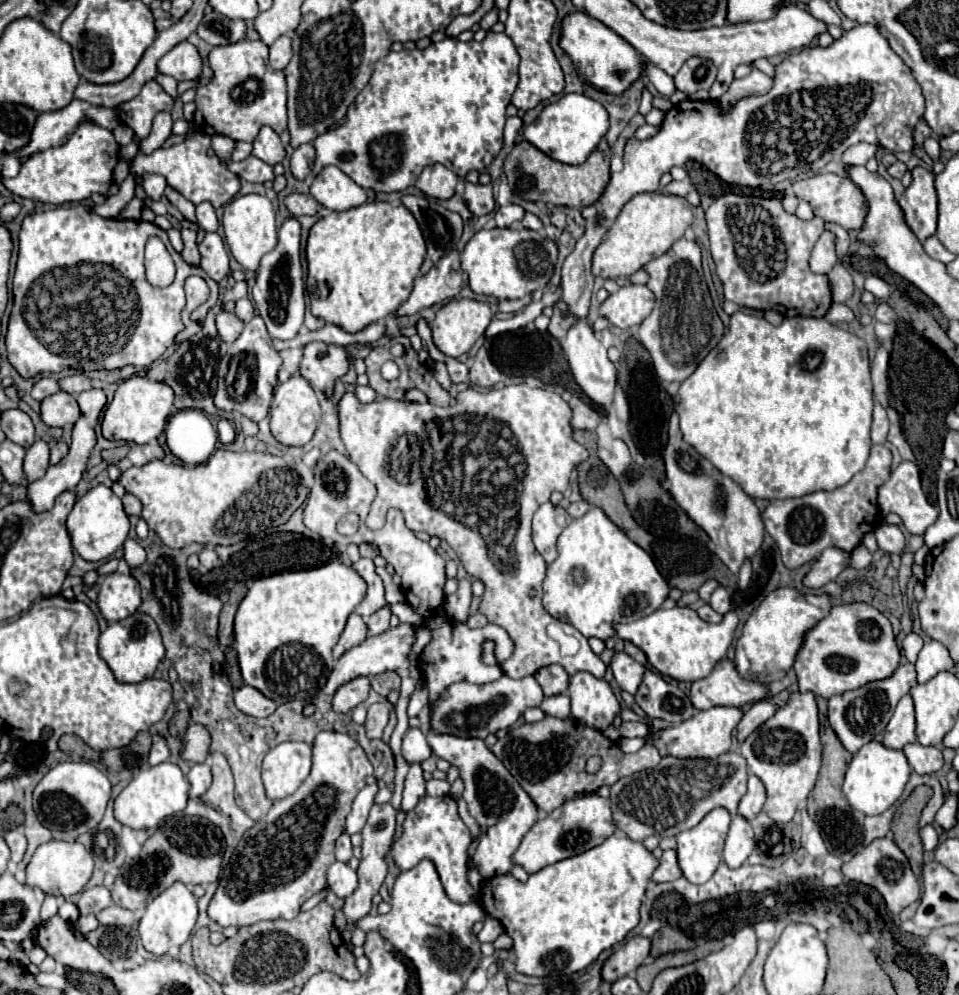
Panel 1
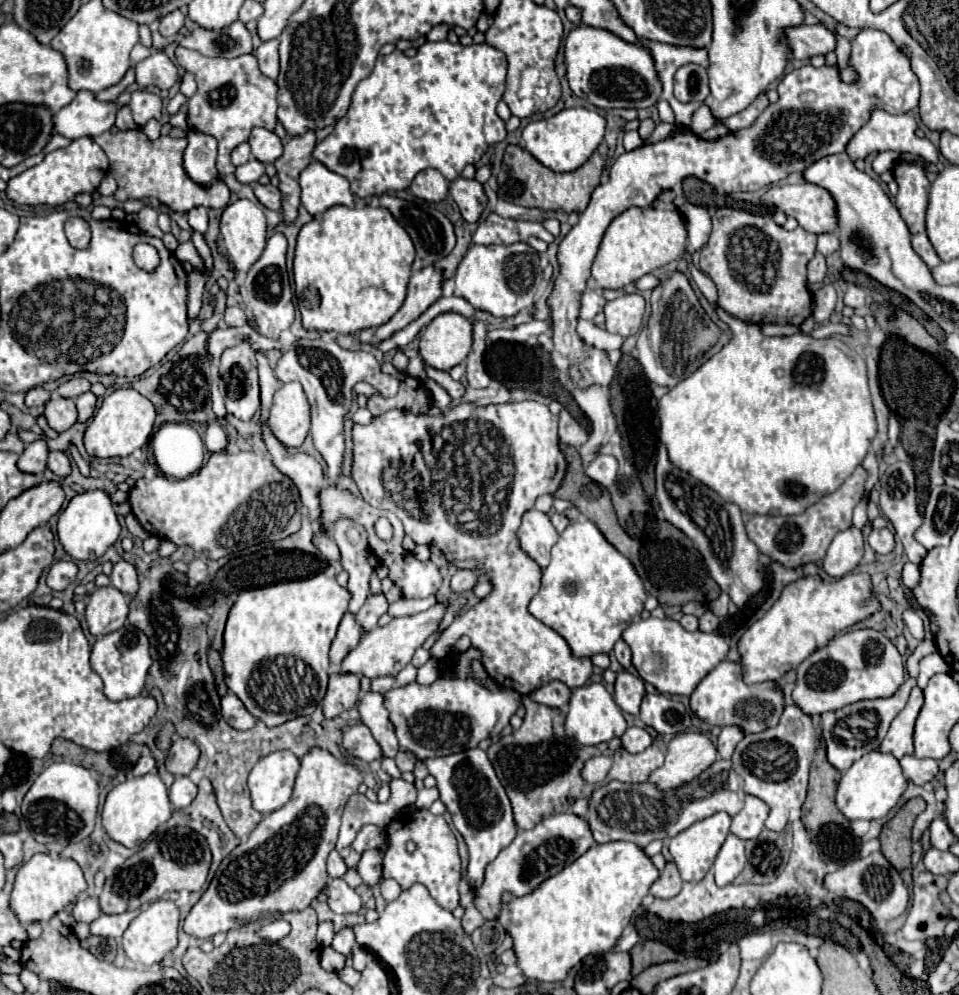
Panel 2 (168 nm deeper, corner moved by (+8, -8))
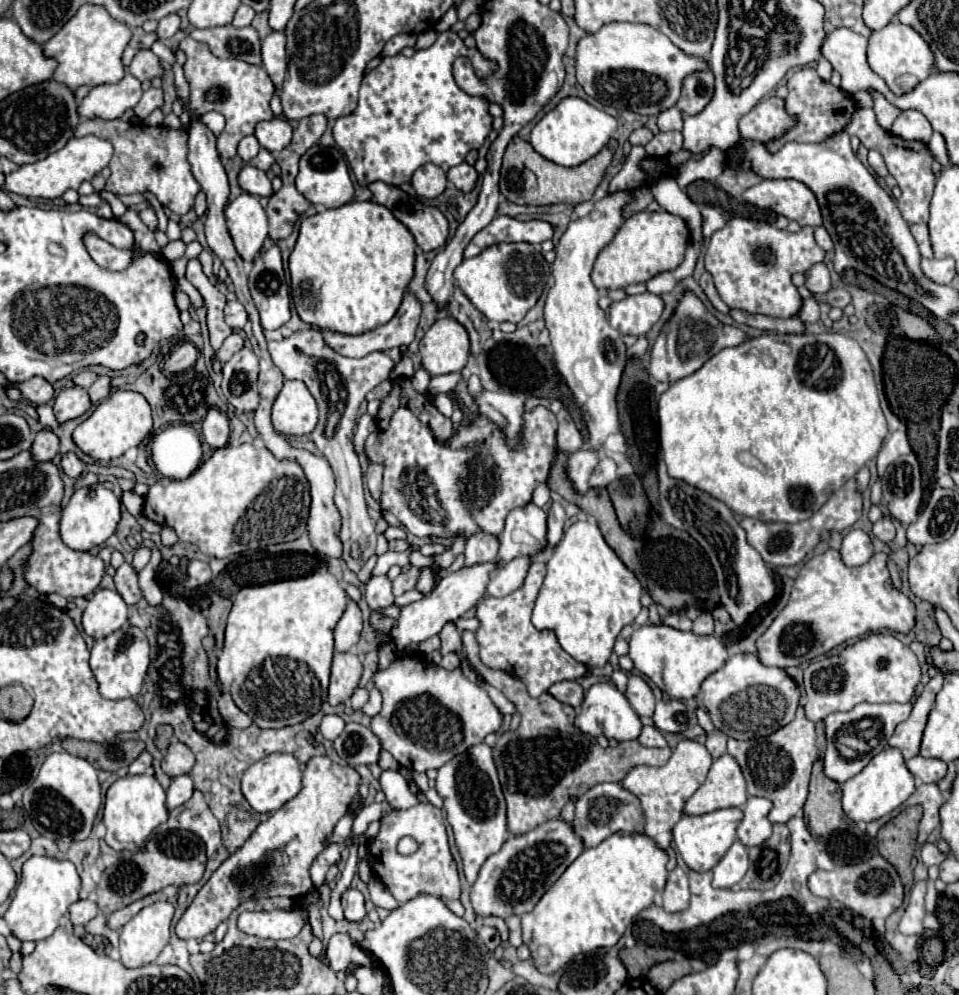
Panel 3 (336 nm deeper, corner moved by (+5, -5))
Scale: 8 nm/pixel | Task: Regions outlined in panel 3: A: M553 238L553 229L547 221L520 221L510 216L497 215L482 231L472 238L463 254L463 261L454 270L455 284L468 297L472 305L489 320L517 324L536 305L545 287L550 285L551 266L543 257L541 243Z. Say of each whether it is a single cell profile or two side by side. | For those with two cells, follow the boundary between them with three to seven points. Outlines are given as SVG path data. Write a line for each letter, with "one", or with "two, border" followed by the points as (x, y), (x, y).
A: two, border (540, 246), (525, 241), (498, 242), (484, 248), (474, 256), (463, 259)

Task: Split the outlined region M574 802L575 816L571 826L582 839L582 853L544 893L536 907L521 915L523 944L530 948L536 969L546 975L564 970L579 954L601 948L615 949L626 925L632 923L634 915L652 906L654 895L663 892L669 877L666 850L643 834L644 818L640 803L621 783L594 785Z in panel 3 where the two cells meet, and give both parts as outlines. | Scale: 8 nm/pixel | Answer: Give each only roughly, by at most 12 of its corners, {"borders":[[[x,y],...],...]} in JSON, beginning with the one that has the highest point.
{"borders":[[[621,783],[574,802],[583,849],[616,832],[643,833],[640,803]],[[616,832],[530,913],[536,969],[615,949],[669,877],[666,850]]]}

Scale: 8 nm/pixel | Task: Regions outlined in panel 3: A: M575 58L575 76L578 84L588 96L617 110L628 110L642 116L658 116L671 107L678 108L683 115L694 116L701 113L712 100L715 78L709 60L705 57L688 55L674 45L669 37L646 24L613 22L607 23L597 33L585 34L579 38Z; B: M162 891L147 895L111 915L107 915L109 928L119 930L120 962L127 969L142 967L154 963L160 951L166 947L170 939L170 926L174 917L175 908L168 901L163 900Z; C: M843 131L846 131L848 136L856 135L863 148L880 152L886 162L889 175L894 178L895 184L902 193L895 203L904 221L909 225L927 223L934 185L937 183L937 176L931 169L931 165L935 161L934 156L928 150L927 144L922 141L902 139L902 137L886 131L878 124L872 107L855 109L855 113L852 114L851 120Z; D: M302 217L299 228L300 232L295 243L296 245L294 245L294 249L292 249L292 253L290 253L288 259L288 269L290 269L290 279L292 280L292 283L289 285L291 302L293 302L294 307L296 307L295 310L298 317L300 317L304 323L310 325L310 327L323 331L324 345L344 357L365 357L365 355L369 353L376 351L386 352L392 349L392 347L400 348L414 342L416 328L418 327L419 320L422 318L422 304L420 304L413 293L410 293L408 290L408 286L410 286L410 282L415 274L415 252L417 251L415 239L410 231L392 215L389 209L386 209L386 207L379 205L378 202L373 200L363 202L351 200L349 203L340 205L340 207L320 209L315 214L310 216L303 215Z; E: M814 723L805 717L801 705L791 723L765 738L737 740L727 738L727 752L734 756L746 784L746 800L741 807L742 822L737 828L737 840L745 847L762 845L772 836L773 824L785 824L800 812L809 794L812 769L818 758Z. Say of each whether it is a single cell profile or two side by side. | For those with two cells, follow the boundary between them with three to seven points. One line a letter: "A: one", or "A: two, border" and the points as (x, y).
A: two, border (710, 70), (697, 70), (690, 73), (684, 79), (679, 96), (675, 102), (676, 105)
B: two, border (162, 900), (155, 900), (144, 906), (118, 929)
C: one
D: two, border (407, 289), (393, 315), (372, 330), (360, 334), (343, 334), (329, 329), (323, 331)
E: two, border (746, 796), (764, 796), (772, 804), (767, 814), (767, 818), (772, 824)

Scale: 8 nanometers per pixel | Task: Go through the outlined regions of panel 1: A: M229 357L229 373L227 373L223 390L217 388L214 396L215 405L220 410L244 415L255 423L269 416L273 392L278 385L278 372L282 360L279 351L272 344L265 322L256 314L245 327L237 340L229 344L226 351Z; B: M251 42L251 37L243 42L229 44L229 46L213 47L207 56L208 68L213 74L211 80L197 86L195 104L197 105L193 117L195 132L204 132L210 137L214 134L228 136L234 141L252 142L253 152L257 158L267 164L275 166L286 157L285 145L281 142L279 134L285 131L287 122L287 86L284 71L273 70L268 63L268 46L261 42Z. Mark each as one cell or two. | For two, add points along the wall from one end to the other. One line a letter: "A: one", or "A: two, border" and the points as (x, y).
A: one
B: two, border (278, 134), (269, 125), (263, 125), (256, 133), (252, 143)

